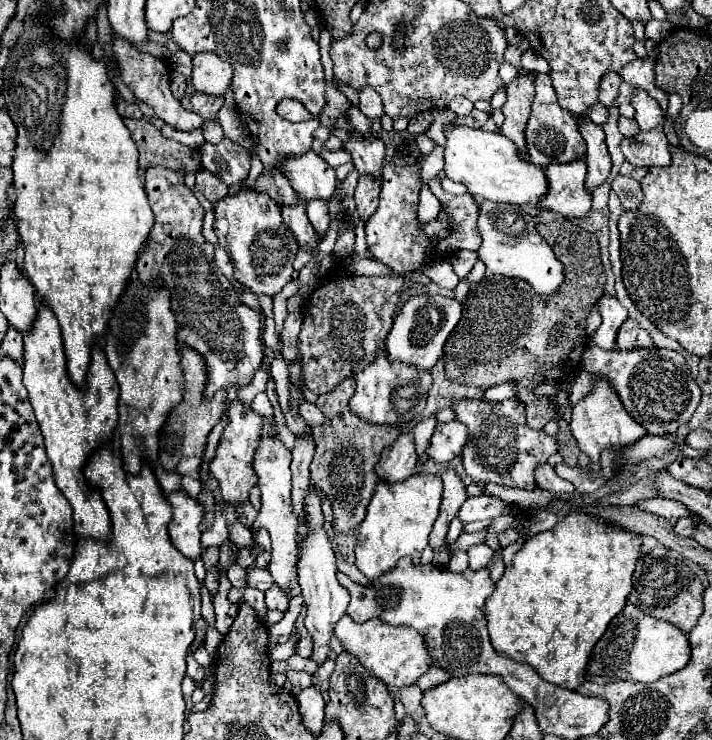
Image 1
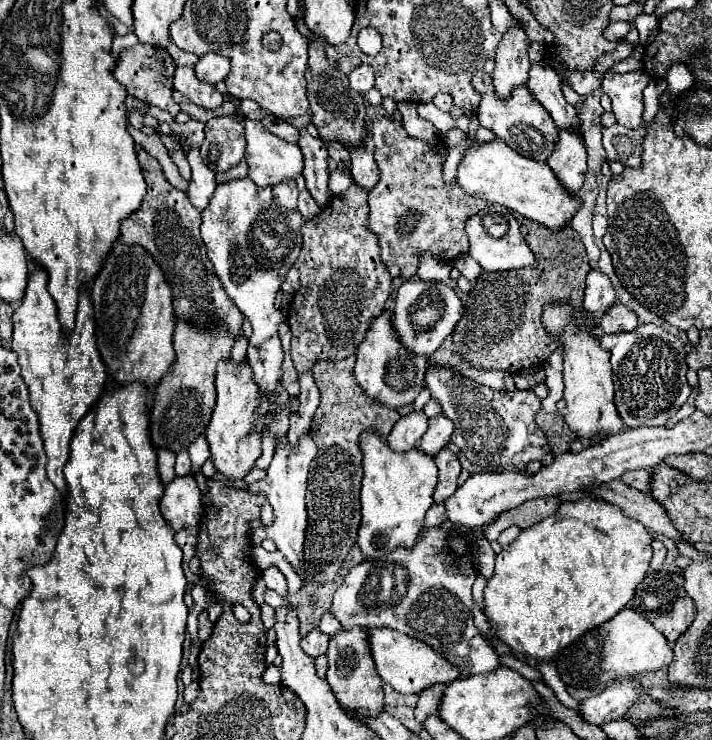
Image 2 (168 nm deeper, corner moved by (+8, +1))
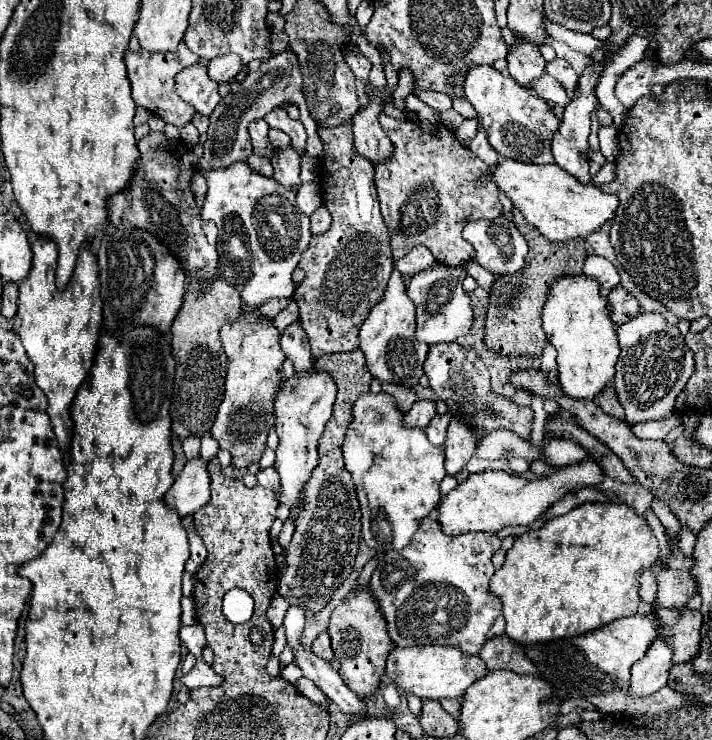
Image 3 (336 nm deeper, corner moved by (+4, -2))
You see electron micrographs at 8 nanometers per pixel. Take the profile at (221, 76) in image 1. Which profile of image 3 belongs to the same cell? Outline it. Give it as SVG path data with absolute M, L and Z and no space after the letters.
M223 54L217 56L209 62L207 70L209 70L209 78L215 82L231 82L239 72L241 72L243 64L241 58L235 54Z

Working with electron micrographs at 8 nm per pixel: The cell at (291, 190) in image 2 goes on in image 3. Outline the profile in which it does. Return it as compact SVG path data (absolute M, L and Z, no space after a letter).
M279 148L281 152L273 158L273 168L275 168L275 180L291 192L297 192L301 186L299 180L299 154L293 148Z

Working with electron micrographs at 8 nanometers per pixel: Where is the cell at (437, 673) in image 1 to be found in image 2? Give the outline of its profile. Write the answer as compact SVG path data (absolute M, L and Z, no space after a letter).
M433 685L419 695L419 701L415 707L415 719L419 723L423 723L423 719L427 719L431 713L437 713L437 709L441 707L443 691L445 691L445 685Z

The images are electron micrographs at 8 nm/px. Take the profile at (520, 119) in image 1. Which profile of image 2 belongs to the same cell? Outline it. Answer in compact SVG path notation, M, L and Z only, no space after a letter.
M515 19L515 25L503 35L497 55L495 55L495 71L493 71L493 85L501 97L509 97L515 85L525 85L529 73L529 37L525 33L525 25Z

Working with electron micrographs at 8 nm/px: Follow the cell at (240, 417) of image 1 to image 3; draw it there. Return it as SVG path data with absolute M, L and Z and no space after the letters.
M247 312L241 314L237 322L225 324L221 328L221 344L227 354L227 376L225 376L225 398L219 406L215 424L211 428L211 436L219 442L219 448L227 450L231 454L231 464L233 468L247 468L253 462L259 462L265 444L267 444L267 434L271 430L271 424L275 420L273 416L273 402L277 394L277 380L283 376L283 360L285 354L279 346L279 330L273 326L273 322L259 318L257 312Z

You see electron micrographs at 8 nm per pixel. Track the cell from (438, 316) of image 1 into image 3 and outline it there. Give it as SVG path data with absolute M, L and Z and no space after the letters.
M435 264L435 268L421 272L419 276L413 276L407 286L407 296L413 300L417 308L417 340L425 342L427 346L443 344L443 342L455 342L459 336L465 336L473 324L473 310L471 300L461 288L461 282L465 278L463 266L447 266L447 264Z

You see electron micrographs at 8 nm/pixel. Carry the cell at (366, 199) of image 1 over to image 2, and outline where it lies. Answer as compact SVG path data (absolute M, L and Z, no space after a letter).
M365 141L361 145L355 145L349 149L349 157L351 157L351 175L353 179L363 185L367 191L373 189L375 181L379 179L379 167L375 163L373 151L367 149Z

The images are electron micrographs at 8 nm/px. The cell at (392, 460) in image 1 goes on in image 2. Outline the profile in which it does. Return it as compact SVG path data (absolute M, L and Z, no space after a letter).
M411 411L409 415L401 417L393 425L393 431L387 435L389 445L395 451L407 451L417 447L419 439L427 431L427 423L429 423L429 417L423 411Z

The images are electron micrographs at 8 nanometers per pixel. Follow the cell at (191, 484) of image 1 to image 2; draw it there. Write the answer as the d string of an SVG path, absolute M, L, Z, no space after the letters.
M181 449L181 451L177 453L175 471L177 471L177 475L179 475L179 477L181 477L181 475L189 475L189 471L191 471L191 459L189 459L187 449Z

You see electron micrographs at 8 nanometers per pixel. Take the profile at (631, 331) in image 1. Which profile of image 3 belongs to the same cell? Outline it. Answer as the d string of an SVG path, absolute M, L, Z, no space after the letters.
M617 286L609 294L607 302L609 302L609 306L607 306L609 316L611 316L615 326L619 326L619 324L623 324L623 322L627 322L627 320L631 320L631 318L635 318L639 314L639 302L635 300L633 294L623 290L621 286Z

